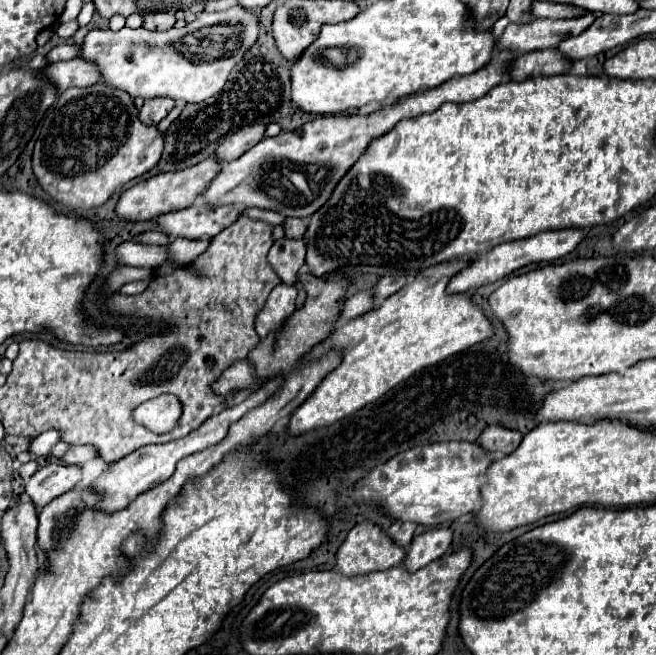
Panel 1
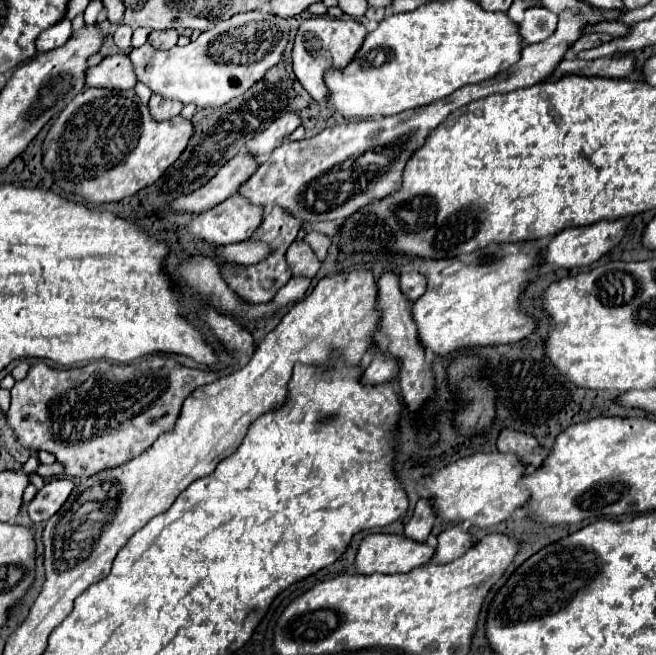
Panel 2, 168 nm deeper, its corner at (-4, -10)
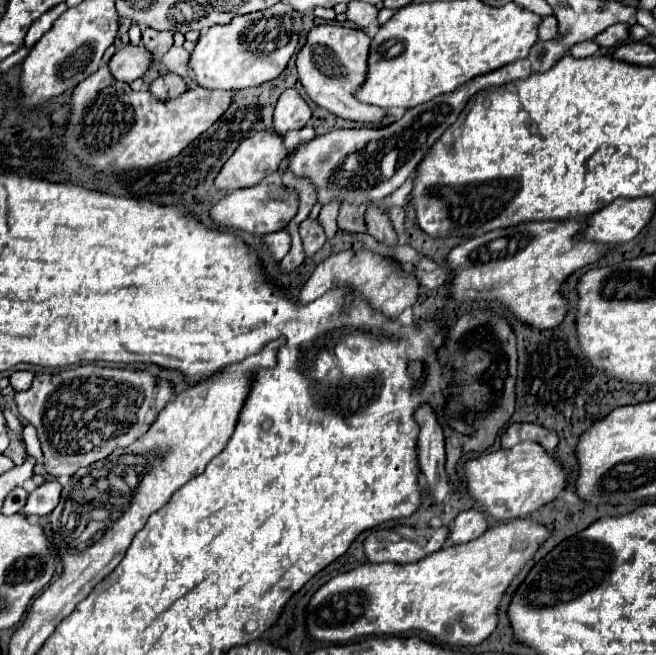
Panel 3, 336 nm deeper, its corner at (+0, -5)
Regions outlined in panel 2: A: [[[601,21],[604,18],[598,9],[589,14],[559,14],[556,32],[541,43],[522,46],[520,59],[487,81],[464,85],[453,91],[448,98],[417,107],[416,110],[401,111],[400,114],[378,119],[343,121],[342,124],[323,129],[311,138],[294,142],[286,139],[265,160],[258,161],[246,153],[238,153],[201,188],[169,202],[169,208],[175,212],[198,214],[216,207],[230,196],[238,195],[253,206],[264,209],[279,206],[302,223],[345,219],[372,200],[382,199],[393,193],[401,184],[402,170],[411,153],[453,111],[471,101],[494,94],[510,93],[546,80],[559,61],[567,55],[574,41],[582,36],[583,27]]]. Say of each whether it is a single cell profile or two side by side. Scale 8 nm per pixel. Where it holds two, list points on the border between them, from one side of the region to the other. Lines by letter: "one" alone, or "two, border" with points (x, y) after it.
A: two, border (259, 161), (253, 172), (237, 188), (236, 194)

